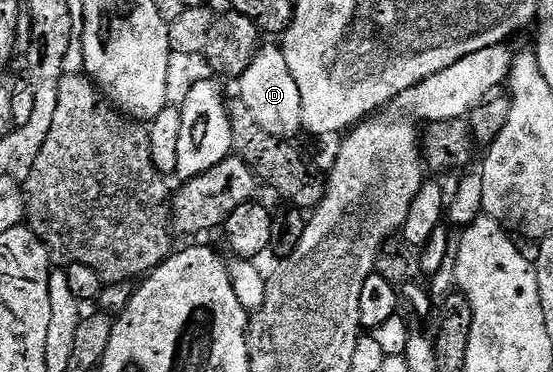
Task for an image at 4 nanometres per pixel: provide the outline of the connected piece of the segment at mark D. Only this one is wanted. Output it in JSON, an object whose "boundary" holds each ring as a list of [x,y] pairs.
{"boundary":[[[260,45],[253,56],[249,68],[237,80],[241,105],[253,112],[253,117],[269,136],[277,136],[284,140],[295,140],[303,130],[301,116],[301,92],[297,89],[297,80],[293,80],[293,72],[289,72],[289,64],[285,64],[285,56],[278,45]]]}

